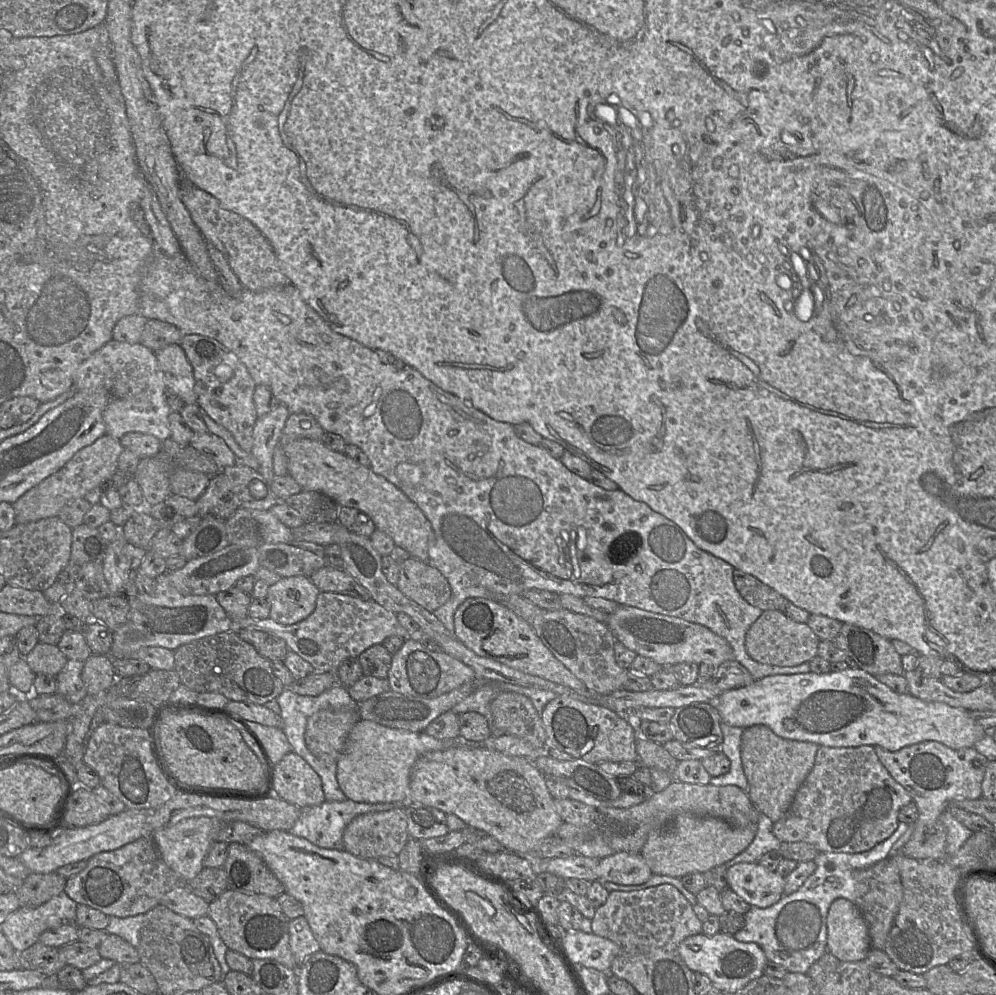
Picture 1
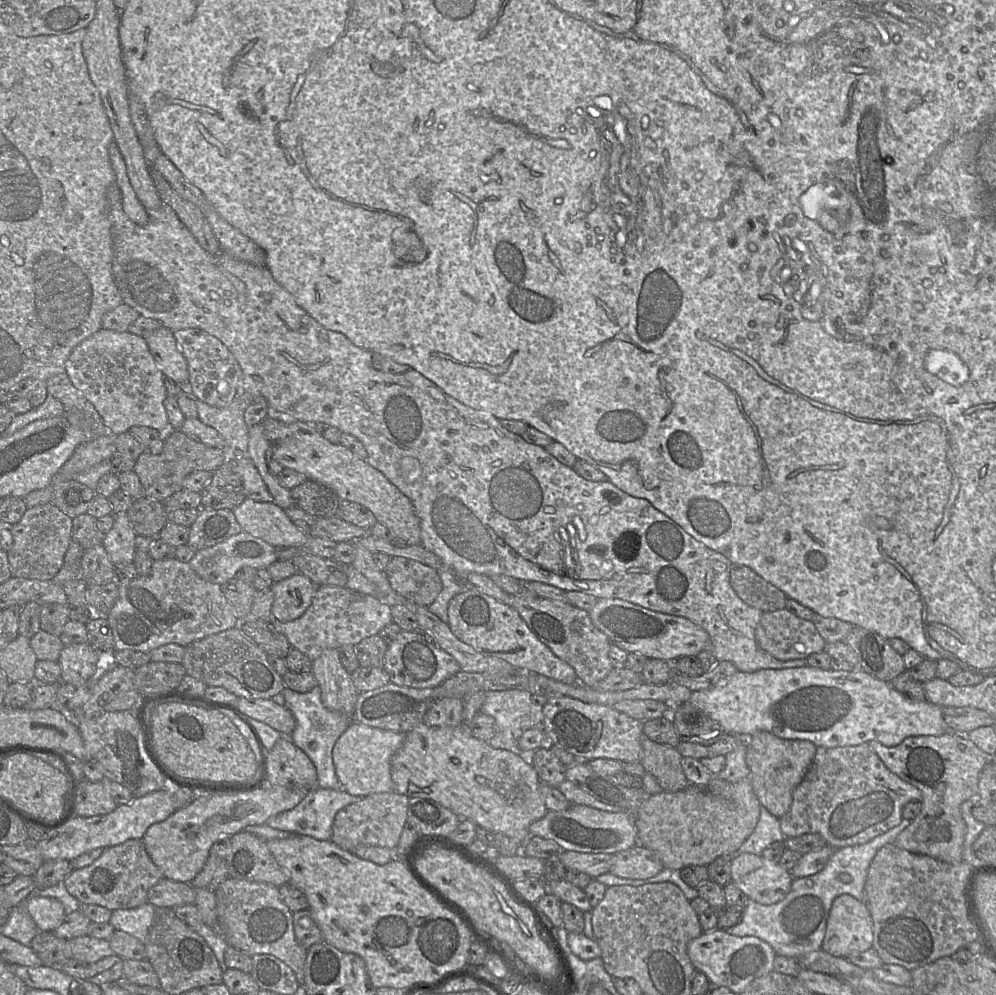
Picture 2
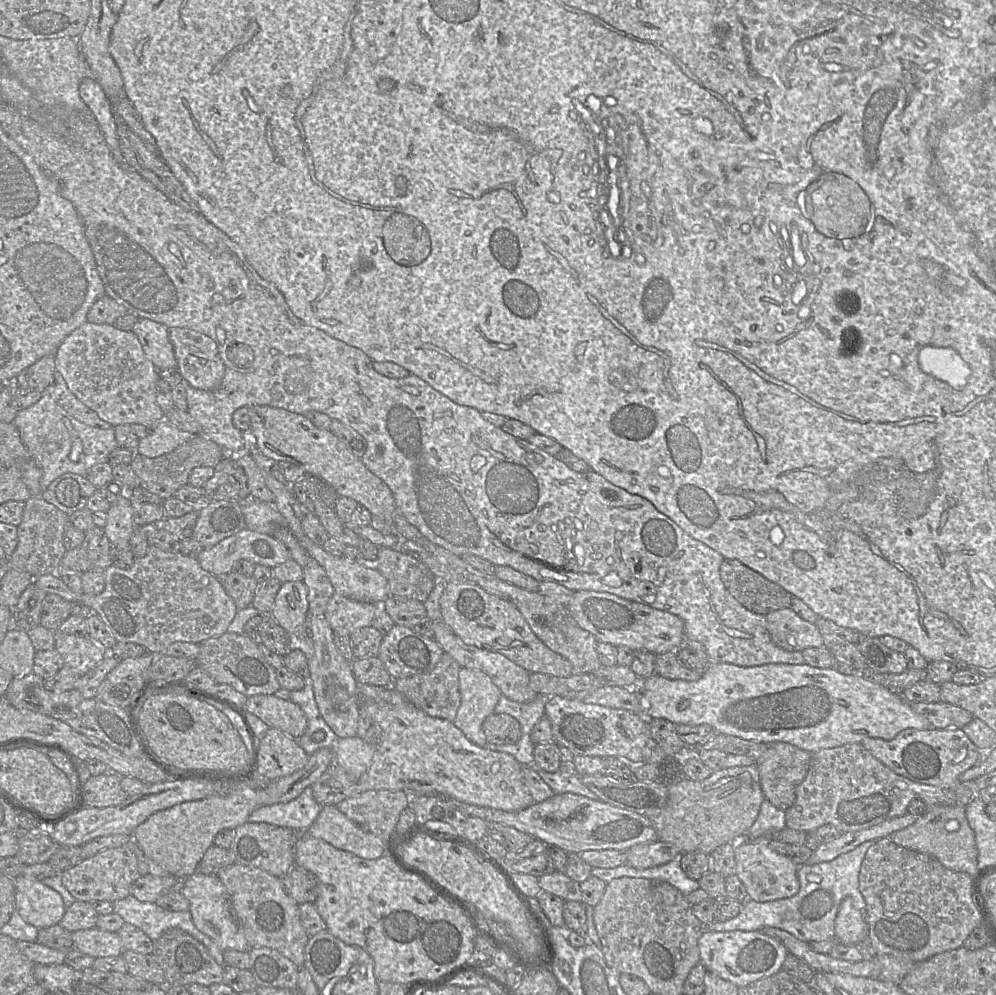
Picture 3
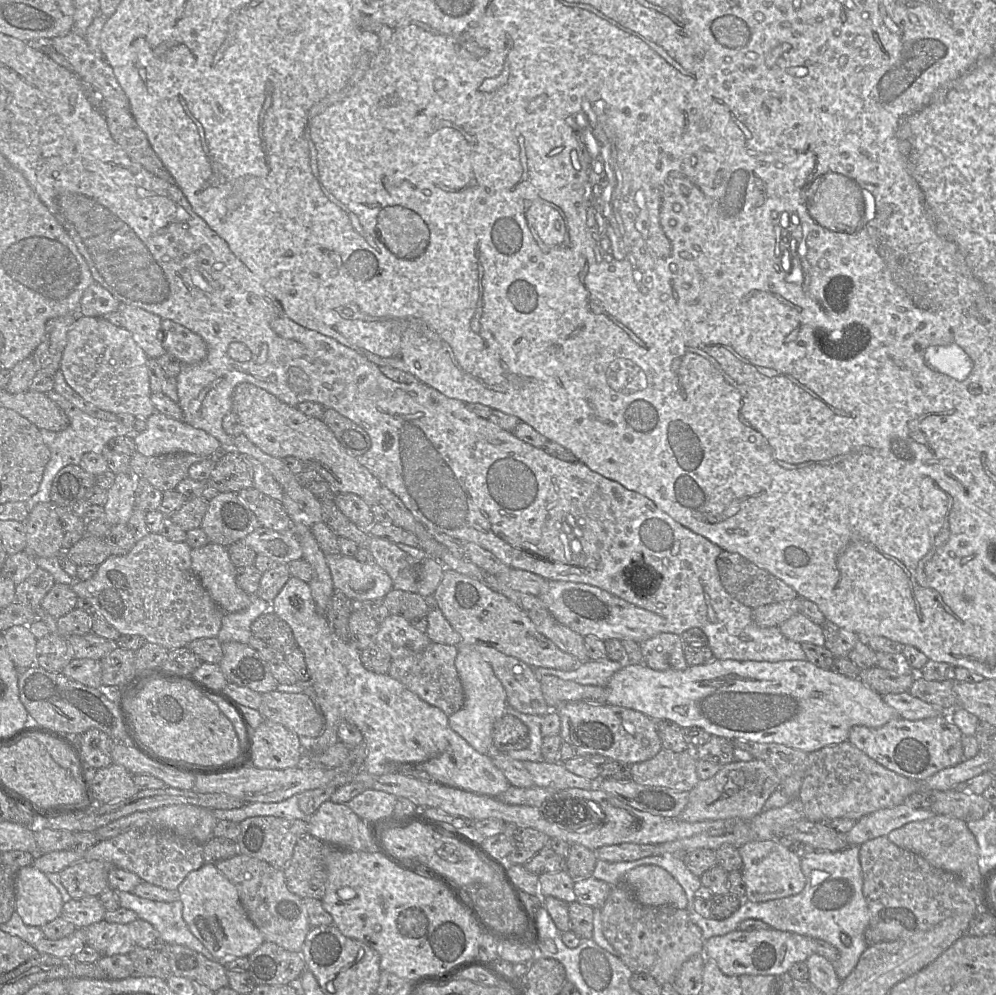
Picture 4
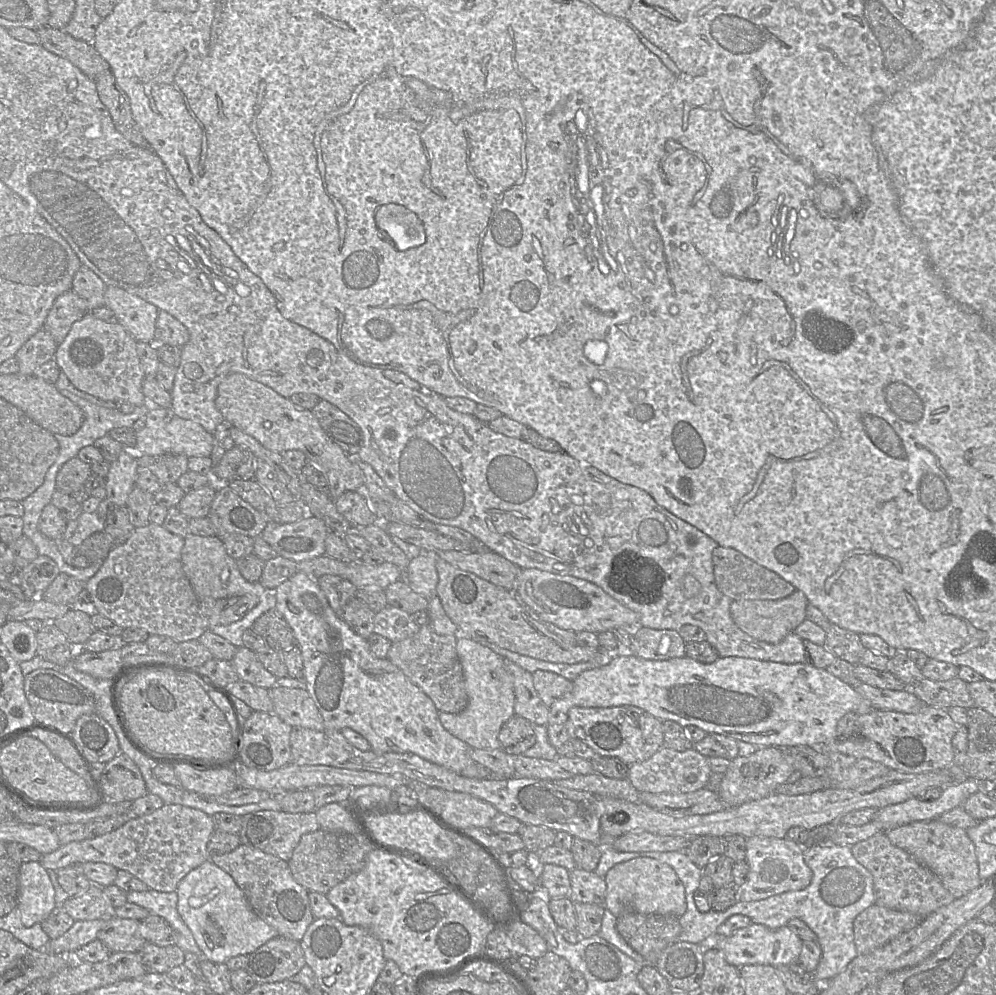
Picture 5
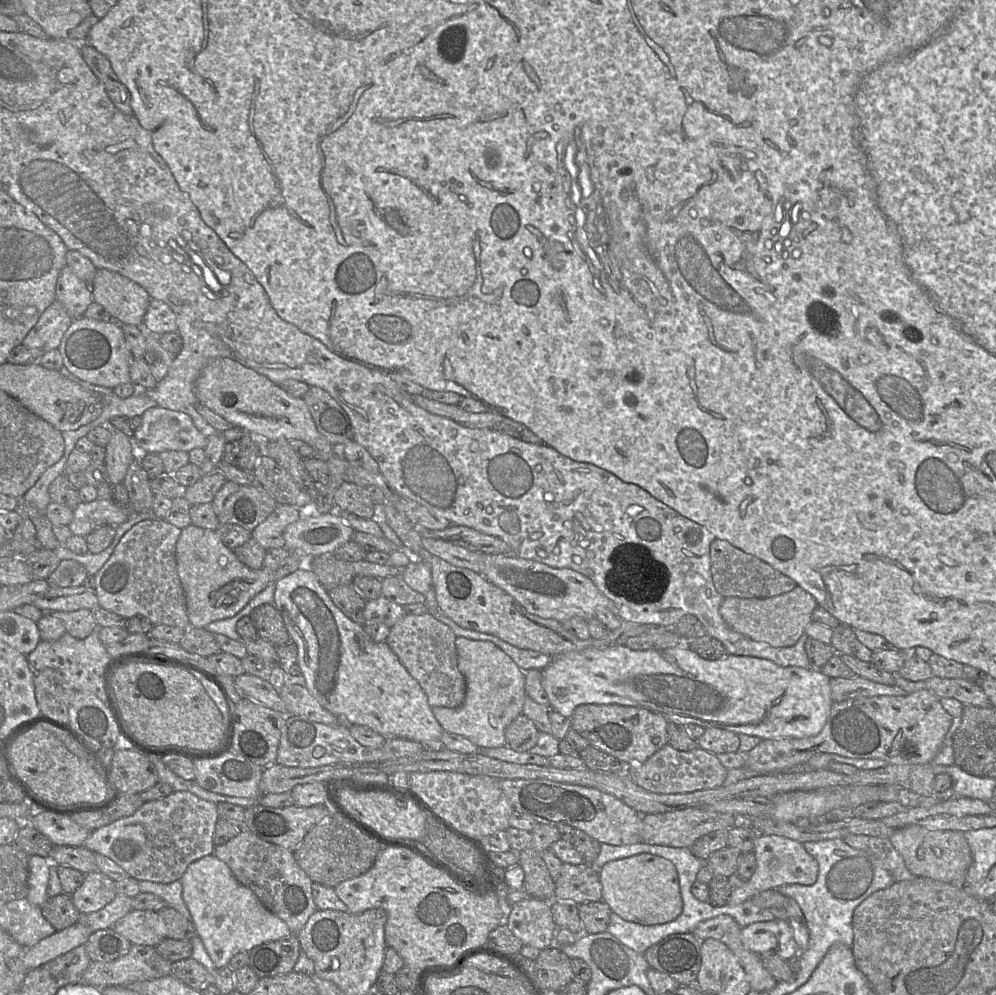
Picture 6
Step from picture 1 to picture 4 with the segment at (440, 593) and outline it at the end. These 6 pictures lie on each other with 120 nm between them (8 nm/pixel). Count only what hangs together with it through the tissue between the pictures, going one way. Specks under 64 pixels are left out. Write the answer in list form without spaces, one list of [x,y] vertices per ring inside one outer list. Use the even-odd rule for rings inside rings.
[[[370,537],[367,547],[375,563],[387,572],[395,590],[416,593],[420,562],[404,552],[394,542]]]

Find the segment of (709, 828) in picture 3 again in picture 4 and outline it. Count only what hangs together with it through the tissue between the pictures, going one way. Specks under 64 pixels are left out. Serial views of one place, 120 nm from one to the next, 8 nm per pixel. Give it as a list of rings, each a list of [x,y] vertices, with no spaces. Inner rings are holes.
[[[762,760],[733,761],[723,765],[707,780],[700,780],[689,792],[689,801],[678,818],[686,822],[701,822],[738,818],[749,820],[764,810],[769,796],[779,789],[780,778],[776,770]]]

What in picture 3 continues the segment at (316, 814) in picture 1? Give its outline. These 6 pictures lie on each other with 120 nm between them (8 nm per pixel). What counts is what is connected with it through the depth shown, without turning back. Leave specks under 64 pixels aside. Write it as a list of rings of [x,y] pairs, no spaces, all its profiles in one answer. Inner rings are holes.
[[[308,786],[290,802],[258,807],[250,814],[248,822],[263,822],[307,833],[322,807],[314,799],[312,787]]]

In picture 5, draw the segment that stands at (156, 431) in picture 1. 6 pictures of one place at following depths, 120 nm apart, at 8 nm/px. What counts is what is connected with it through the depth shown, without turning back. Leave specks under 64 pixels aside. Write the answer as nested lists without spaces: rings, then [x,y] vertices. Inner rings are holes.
[[[88,313],[72,325],[64,341],[58,345],[54,359],[72,384],[82,392],[103,401],[124,401],[135,407],[148,403],[142,391],[145,374],[137,353],[137,341],[118,322],[107,323]]]

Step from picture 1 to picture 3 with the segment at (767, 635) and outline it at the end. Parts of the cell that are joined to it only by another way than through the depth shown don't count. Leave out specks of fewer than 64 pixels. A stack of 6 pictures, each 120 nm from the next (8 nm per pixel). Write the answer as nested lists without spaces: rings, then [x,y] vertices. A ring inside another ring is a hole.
[[[791,608],[772,611],[765,618],[772,642],[784,650],[802,652],[824,644],[818,627],[802,619]]]

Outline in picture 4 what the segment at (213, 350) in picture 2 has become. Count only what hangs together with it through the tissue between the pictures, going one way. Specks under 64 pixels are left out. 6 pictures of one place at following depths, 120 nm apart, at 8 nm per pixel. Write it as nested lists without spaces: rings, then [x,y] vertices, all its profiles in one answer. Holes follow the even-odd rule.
[[[162,319],[163,347],[181,364],[196,364],[207,356],[207,345],[201,336],[172,320]]]

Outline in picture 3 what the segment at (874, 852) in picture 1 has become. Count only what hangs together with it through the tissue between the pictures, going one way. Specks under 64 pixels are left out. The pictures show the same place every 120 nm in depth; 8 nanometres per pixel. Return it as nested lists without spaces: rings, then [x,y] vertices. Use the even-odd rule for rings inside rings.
[[[869,840],[854,850],[842,854],[829,862],[804,864],[798,867],[797,876],[800,889],[789,898],[769,902],[756,902],[747,899],[741,912],[733,919],[725,922],[714,921],[706,930],[715,932],[729,931],[760,931],[764,927],[775,927],[792,934],[797,939],[806,942],[834,940],[834,924],[843,899],[851,897],[854,906],[866,919],[866,902],[859,890],[859,873],[867,850],[877,840]]]

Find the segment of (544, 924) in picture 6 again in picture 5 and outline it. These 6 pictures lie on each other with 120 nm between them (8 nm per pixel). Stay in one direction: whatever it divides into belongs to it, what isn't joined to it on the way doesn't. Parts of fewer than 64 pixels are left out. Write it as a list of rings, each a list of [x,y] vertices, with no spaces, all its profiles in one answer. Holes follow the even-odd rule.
[[[520,920],[506,931],[506,945],[514,956],[527,955],[532,959],[538,959],[547,952],[545,940],[535,929]]]

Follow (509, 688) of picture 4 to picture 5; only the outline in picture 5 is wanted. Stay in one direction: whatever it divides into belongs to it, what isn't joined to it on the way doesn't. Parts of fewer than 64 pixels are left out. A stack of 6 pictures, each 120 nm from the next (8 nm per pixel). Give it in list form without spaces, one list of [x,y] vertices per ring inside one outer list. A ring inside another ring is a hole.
[[[505,660],[505,668],[513,678],[514,713],[532,724],[547,726],[549,707],[539,697],[533,684],[532,674],[509,660]]]

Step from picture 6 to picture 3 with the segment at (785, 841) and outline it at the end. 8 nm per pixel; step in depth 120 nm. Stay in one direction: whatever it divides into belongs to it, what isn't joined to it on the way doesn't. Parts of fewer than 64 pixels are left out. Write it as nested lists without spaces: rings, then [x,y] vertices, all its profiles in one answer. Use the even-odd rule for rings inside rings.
[[[768,840],[735,843],[736,875],[744,884],[748,899],[756,902],[769,902],[789,898],[798,893],[800,883],[797,876],[798,866],[787,855],[772,850]]]

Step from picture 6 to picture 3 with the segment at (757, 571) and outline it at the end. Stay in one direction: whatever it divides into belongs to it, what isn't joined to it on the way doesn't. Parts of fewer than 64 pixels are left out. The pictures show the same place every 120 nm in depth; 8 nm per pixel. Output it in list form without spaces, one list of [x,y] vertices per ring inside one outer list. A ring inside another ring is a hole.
[[[724,559],[720,577],[730,594],[757,614],[790,608],[793,595],[736,559]]]

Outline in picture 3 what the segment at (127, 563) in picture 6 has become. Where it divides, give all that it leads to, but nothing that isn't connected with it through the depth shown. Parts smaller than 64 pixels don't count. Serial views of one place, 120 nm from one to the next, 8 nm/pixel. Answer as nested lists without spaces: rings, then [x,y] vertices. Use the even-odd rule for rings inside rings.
[[[149,545],[146,555],[135,558],[129,569],[111,564],[104,570],[104,578],[105,588],[97,595],[73,592],[58,574],[38,576],[31,584],[46,594],[84,603],[100,617],[116,642],[142,645],[153,655],[162,655],[175,642],[199,644],[221,636],[238,611],[222,581],[205,571],[196,558],[179,551],[168,552]]]

